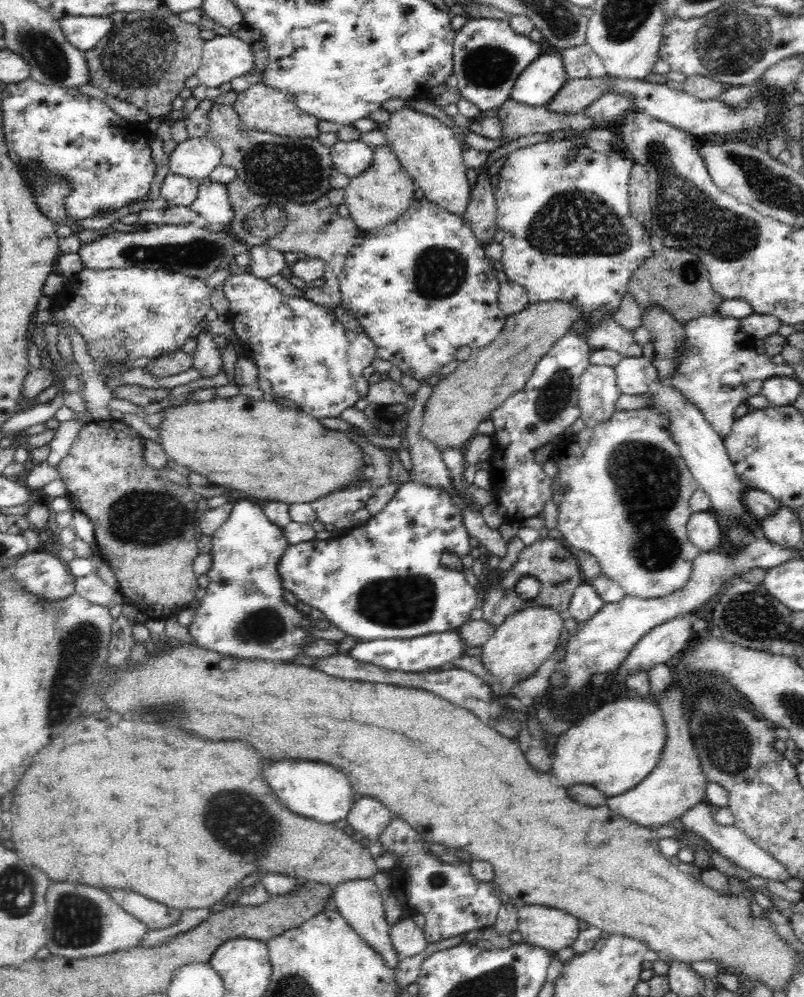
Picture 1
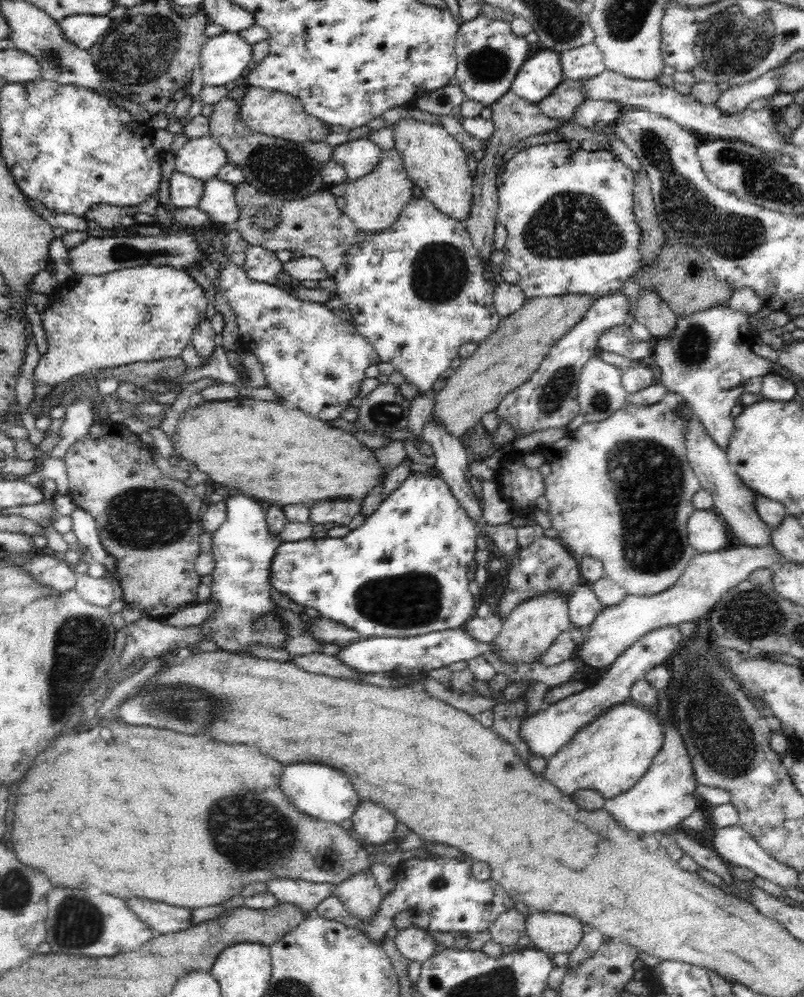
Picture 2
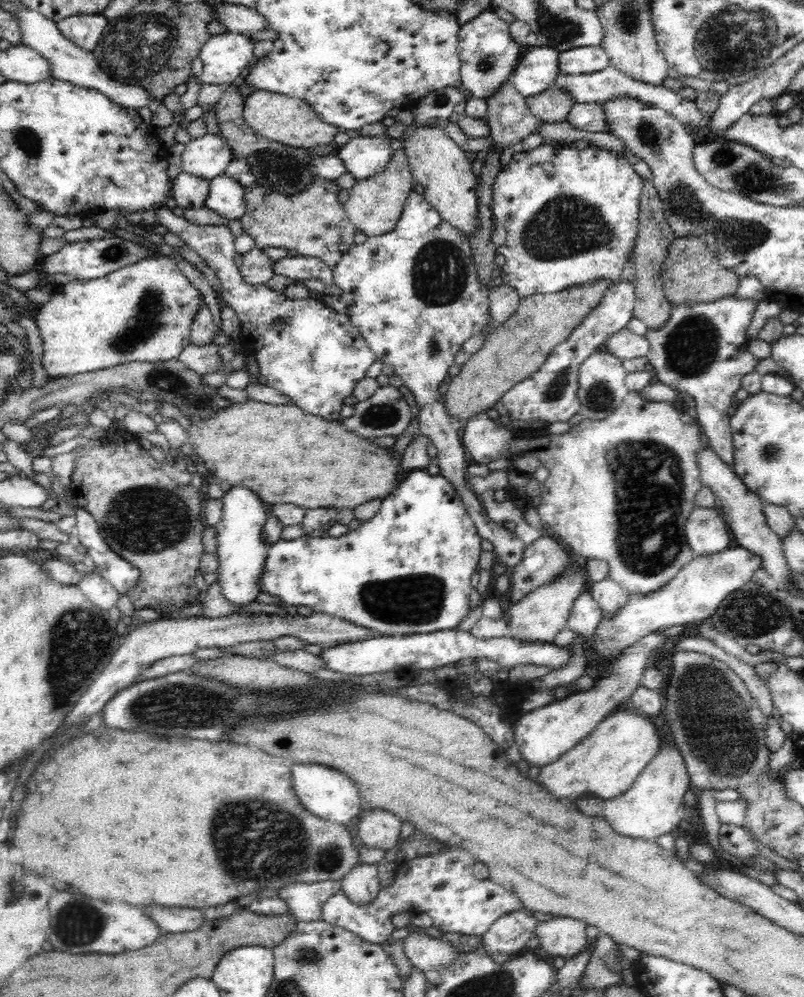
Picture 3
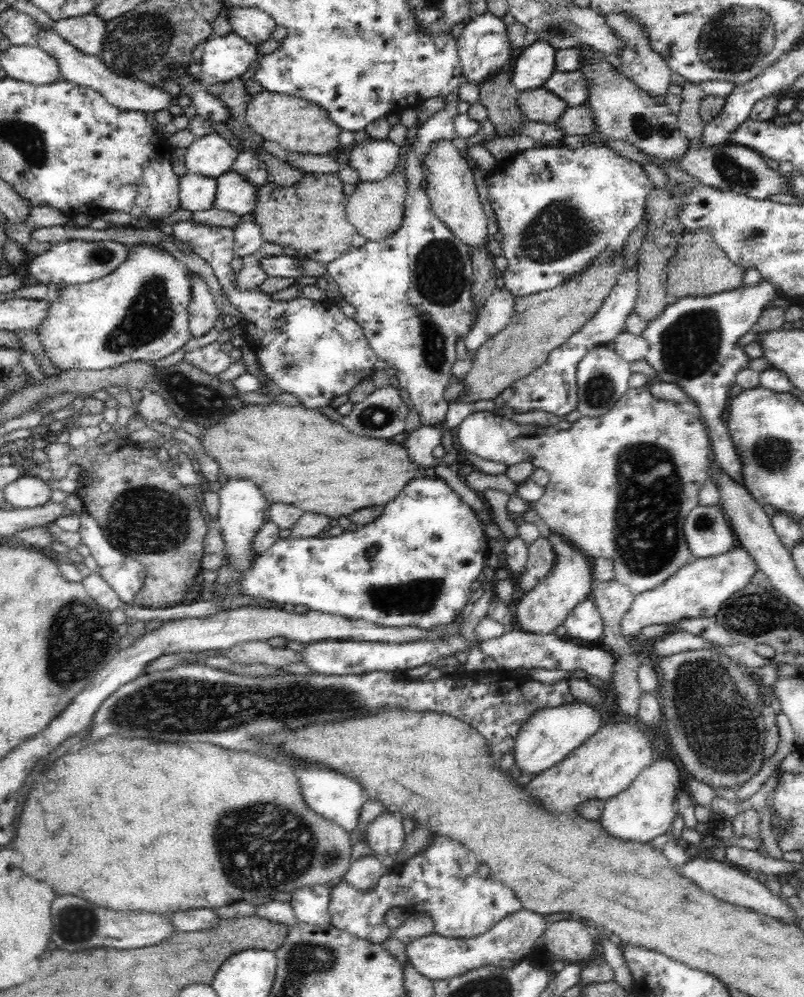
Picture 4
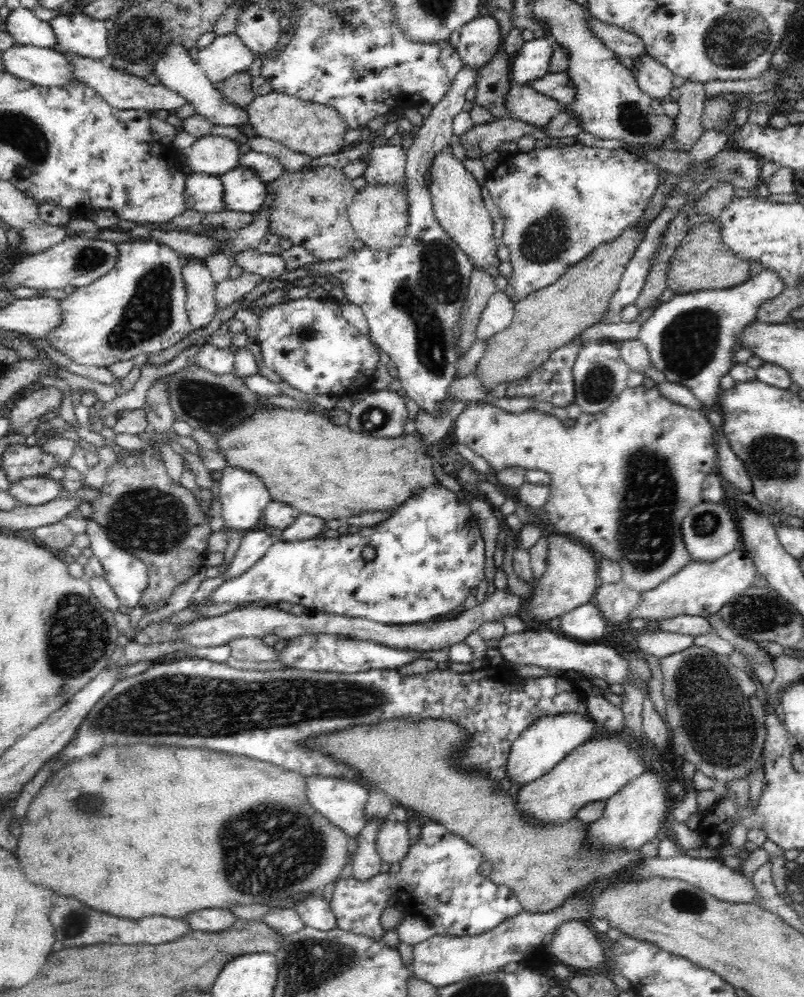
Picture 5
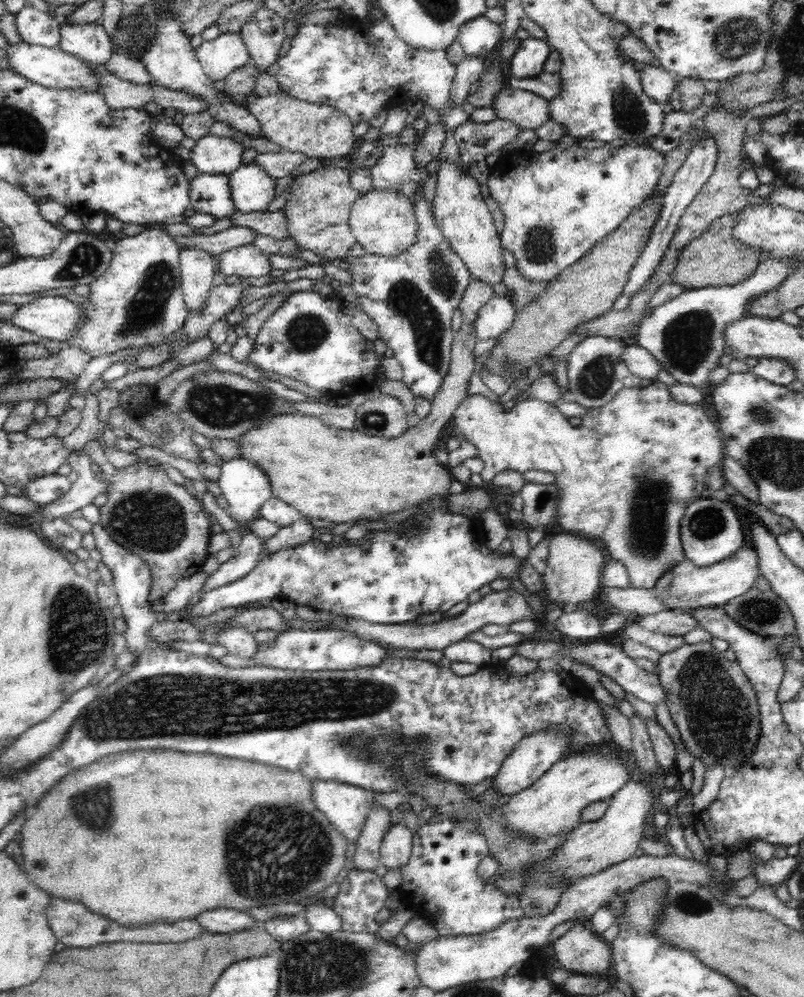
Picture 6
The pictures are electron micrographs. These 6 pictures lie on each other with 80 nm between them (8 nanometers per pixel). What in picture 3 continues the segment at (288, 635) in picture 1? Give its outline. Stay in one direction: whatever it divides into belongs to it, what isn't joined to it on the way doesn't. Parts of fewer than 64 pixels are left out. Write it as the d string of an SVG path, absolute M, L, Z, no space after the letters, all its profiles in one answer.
M236 485L223 494L222 518L217 525L217 540L219 543L218 561L220 572L217 580L222 584L222 594L232 604L248 604L258 596L258 586L264 574L266 558L269 557L270 542L265 538L265 523L269 513L269 506L256 493L244 486Z

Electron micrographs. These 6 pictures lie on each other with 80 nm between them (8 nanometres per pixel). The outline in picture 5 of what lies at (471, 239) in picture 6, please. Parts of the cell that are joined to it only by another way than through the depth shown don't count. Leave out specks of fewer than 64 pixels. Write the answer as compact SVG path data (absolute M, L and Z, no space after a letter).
M450 143L434 156L430 164L431 180L429 190L433 211L441 227L454 242L469 255L473 266L484 267L494 278L500 276L500 258L496 255L498 239L494 237L493 218L486 208L480 184L471 173L468 163L454 157Z

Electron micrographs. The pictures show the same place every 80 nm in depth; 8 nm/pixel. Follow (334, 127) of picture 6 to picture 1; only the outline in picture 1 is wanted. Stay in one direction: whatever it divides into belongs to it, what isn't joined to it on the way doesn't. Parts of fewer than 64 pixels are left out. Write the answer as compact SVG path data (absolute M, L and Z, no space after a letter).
M261 83L243 89L233 106L244 127L249 130L288 138L317 138L320 134L318 118L301 112L294 101L280 90Z

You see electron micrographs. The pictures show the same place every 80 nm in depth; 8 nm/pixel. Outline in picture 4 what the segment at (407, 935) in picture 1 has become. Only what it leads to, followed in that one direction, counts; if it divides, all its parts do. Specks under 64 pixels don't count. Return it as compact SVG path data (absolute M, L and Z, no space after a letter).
M526 909L514 914L509 914L494 923L490 930L472 938L452 938L438 934L422 936L411 939L404 947L410 964L422 976L432 980L440 978L454 978L455 975L466 974L478 966L499 966L502 960L520 960L526 954L531 954L537 949L536 940L543 935L548 927L546 915L536 914Z

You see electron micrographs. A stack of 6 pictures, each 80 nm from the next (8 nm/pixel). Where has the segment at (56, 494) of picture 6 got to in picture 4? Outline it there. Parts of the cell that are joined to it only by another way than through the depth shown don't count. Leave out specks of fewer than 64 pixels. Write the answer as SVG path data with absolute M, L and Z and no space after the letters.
M24 475L16 476L1 491L13 508L34 508L44 506L50 500L53 490L45 480Z

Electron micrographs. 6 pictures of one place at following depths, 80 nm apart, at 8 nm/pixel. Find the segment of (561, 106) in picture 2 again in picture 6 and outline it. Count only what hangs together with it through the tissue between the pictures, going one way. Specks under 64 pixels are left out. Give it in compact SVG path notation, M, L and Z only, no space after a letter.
M508 87L498 92L492 109L496 117L515 123L522 130L535 130L550 120L546 98Z

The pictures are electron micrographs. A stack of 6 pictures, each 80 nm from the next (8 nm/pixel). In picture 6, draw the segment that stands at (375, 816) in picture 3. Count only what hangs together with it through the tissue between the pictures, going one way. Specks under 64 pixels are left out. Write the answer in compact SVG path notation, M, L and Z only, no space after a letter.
M392 824L380 844L380 862L388 868L402 868L412 854L414 832L405 825Z

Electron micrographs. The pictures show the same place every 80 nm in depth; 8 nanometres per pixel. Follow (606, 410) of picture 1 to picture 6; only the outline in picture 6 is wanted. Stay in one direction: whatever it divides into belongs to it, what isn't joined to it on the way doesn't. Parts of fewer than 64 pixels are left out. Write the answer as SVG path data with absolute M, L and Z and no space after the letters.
M589 336L578 342L571 350L569 356L569 364L566 365L566 374L569 378L569 394L570 400L590 409L597 409L610 402L624 386L625 378L629 376L629 370L626 363L622 360L622 352L624 352L624 344L619 339L608 338L605 336Z

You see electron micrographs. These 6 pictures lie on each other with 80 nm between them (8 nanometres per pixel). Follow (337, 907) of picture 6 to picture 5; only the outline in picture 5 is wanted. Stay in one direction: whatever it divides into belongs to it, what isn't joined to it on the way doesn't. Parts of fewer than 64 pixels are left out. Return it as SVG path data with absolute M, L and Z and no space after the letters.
M430 822L421 824L417 842L409 848L408 854L400 863L396 874L378 873L372 878L360 881L349 874L346 879L335 883L333 896L329 902L336 915L337 926L342 930L372 939L380 939L384 929L380 926L380 914L392 903L410 904L416 907L416 916L427 919L433 924L436 935L466 937L476 936L492 930L504 919L520 914L523 911L521 902L510 887L492 882L489 877L482 876L477 870L483 861L482 853L462 837L446 832L442 825Z

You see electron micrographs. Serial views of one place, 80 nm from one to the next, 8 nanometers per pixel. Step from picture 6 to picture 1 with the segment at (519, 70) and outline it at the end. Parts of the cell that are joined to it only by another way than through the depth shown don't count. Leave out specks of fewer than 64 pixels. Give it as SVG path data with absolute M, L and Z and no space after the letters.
M558 51L542 55L522 72L511 97L526 106L546 106L568 82L562 56Z

